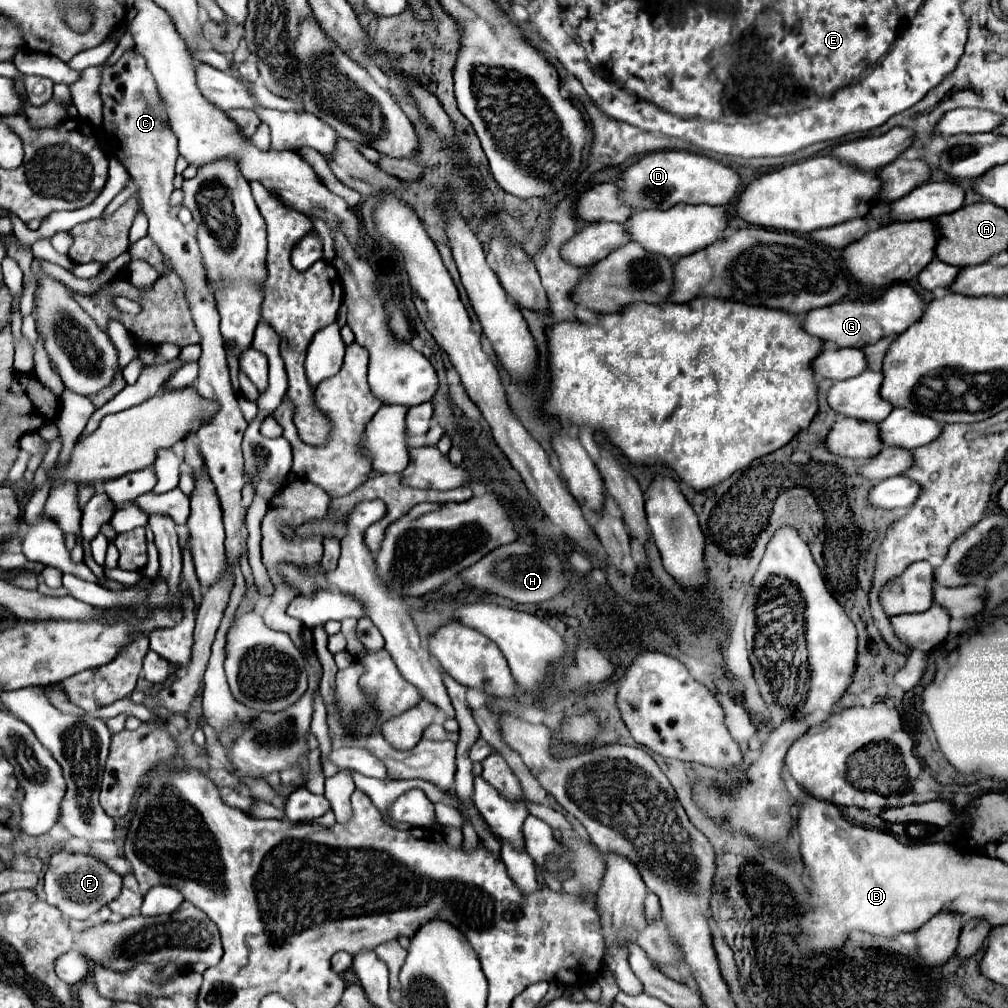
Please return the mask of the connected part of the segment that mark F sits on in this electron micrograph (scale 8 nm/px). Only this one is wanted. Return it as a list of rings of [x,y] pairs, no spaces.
[[[54,853],[44,875],[44,893],[46,903],[58,907],[64,917],[88,919],[98,913],[104,905],[114,901],[122,891],[122,875],[114,873],[106,863],[96,859],[90,853]]]

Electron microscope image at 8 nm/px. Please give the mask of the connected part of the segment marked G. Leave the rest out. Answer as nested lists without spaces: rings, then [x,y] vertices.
[[[896,283],[884,289],[876,299],[840,301],[840,303],[810,311],[804,319],[804,329],[810,335],[824,339],[826,343],[834,343],[836,347],[866,347],[866,345],[874,345],[886,335],[904,333],[910,325],[922,319],[924,311],[926,311],[924,299],[910,285]]]

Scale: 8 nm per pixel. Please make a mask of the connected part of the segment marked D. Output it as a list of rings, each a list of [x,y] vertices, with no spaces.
[[[656,151],[628,167],[622,175],[620,187],[624,187],[626,203],[640,209],[668,209],[676,203],[726,205],[738,197],[742,177],[732,167],[706,155],[690,151]]]

